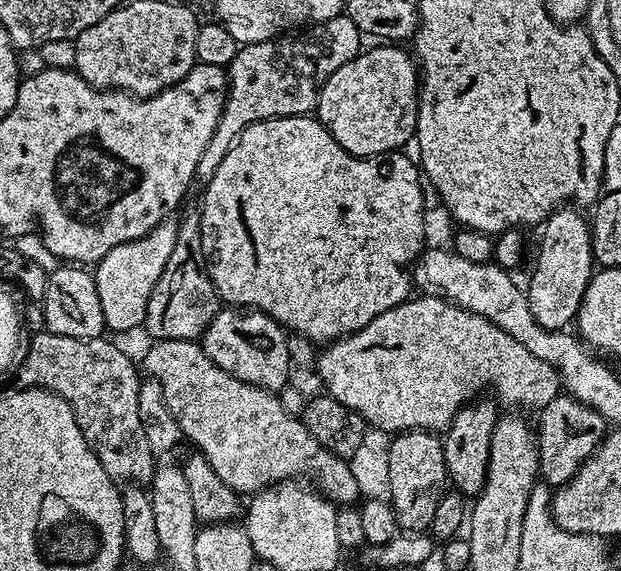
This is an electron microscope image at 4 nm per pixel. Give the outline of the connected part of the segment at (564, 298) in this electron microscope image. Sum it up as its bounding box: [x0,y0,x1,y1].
[527,205,595,331]

